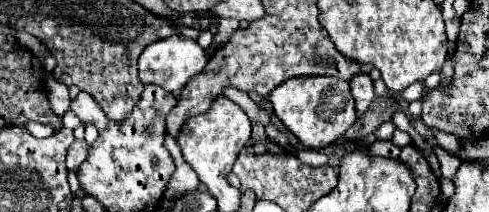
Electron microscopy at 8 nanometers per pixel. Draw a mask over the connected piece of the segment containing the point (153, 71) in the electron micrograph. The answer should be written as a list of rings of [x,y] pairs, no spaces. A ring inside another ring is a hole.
[[[170,36],[170,38],[158,40],[144,48],[144,52],[138,58],[138,70],[140,70],[140,80],[144,84],[156,84],[168,92],[178,94],[182,86],[186,86],[186,82],[194,74],[202,72],[206,62],[208,62],[208,52],[196,40],[182,38],[182,36]]]

